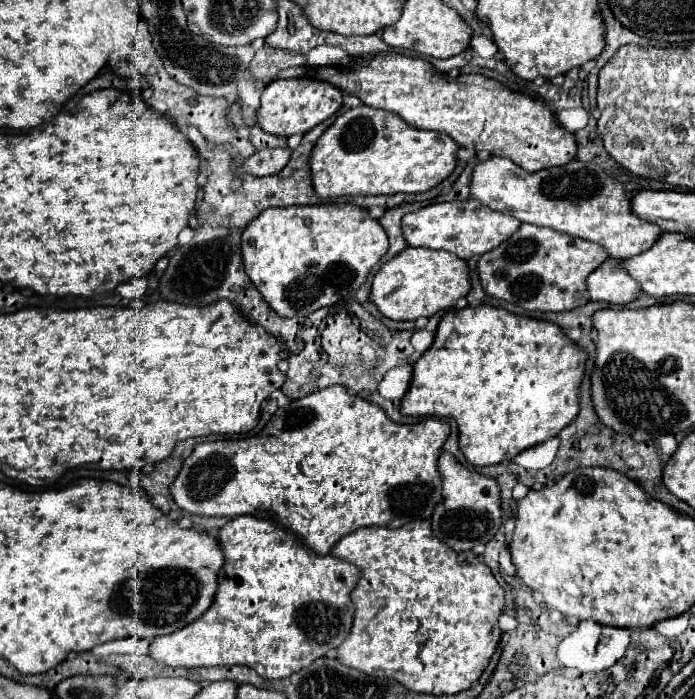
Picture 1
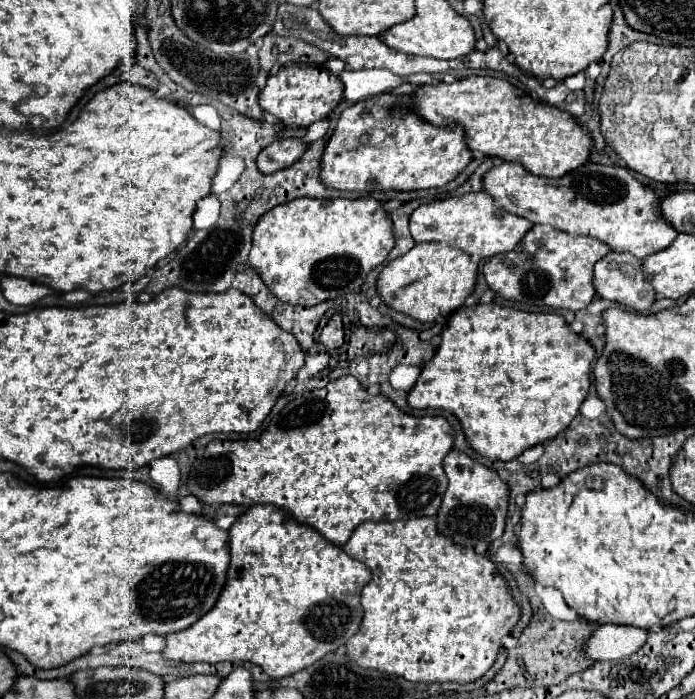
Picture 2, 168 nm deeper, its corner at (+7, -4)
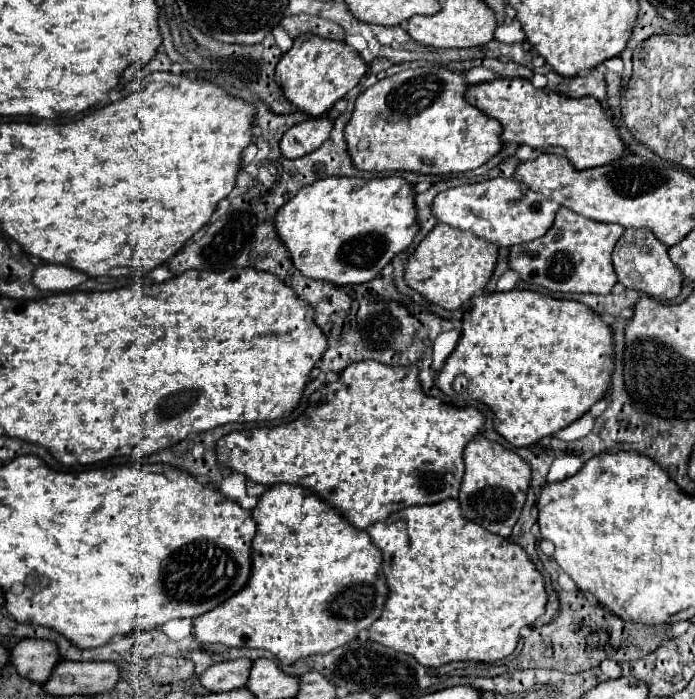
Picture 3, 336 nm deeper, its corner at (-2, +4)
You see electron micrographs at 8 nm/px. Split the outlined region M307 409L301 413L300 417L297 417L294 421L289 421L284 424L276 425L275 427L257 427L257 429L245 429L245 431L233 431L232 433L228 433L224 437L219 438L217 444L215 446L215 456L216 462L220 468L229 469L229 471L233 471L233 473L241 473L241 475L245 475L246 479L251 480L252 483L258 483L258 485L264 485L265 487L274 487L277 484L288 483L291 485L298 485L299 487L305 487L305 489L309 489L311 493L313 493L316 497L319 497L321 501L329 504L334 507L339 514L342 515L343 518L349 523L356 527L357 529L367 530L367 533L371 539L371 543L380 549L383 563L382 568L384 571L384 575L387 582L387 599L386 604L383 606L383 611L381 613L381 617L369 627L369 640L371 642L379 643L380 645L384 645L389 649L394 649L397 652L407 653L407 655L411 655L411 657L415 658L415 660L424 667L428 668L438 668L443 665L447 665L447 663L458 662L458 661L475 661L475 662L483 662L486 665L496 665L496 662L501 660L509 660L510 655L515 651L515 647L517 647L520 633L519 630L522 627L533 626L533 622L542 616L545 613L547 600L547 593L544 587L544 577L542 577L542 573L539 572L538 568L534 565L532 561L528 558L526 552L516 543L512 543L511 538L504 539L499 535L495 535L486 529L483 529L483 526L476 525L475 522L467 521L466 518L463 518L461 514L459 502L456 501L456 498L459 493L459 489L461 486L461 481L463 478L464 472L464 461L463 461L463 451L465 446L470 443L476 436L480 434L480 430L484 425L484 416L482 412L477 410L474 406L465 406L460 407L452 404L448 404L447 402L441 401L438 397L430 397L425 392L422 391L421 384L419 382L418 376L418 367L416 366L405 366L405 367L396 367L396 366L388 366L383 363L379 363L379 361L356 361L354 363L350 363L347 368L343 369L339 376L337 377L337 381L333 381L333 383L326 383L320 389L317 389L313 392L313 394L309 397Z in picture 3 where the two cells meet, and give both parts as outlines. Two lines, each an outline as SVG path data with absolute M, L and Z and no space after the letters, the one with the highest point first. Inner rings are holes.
M372 360L350 363L347 368L339 373L337 381L326 383L323 387L313 392L309 397L306 408L301 413L301 416L294 421L276 425L275 427L257 427L257 429L233 431L219 438L215 446L216 462L220 468L229 469L233 473L241 473L252 483L258 483L258 485L264 485L268 488L281 483L305 487L316 497L319 497L321 501L334 507L345 518L347 523L361 530L367 530L369 525L377 521L388 519L392 513L396 513L400 509L420 505L434 505L445 501L445 499L456 499L464 472L463 451L465 446L480 434L480 430L484 425L482 412L474 406L460 407L441 401L438 397L430 397L425 394L419 382L418 367L388 366Z
M445 499L434 505L420 505L400 509L396 513L392 513L388 519L377 521L367 527L367 533L371 539L371 543L380 549L383 563L382 568L387 582L387 599L383 606L381 617L369 627L369 640L379 643L389 649L397 652L407 653L424 667L438 668L447 663L458 661L475 661L483 662L486 665L496 665L501 660L509 660L510 655L517 647L522 627L533 626L533 622L545 613L547 593L544 587L544 577L538 568L528 558L526 552L516 543L512 543L511 538L504 539L499 535L495 535L483 526L476 525L475 522L467 521L461 514L459 502L456 499Z

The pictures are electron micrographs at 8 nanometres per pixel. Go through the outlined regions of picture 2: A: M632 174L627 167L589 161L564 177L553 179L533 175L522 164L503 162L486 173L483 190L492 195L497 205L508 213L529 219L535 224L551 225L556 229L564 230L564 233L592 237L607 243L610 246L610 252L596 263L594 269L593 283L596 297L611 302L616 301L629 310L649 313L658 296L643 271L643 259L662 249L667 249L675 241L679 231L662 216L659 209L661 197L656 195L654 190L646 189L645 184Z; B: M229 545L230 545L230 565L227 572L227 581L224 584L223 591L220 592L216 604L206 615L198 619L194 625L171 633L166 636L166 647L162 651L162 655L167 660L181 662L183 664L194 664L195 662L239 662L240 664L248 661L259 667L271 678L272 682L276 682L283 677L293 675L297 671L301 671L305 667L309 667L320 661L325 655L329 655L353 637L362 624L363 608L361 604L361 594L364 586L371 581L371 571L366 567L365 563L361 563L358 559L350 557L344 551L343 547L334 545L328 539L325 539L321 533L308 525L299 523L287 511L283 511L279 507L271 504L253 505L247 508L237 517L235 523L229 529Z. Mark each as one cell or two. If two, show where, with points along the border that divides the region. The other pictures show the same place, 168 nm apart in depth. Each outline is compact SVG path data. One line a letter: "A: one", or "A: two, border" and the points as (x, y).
A: two, border (610, 250), (629, 252), (642, 259)
B: one

